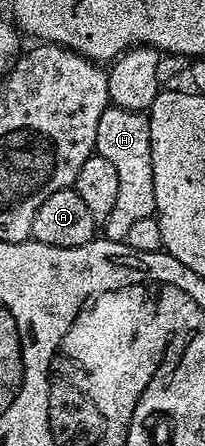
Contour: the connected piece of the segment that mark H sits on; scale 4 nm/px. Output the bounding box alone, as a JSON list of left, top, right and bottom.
[96,107,156,242]

